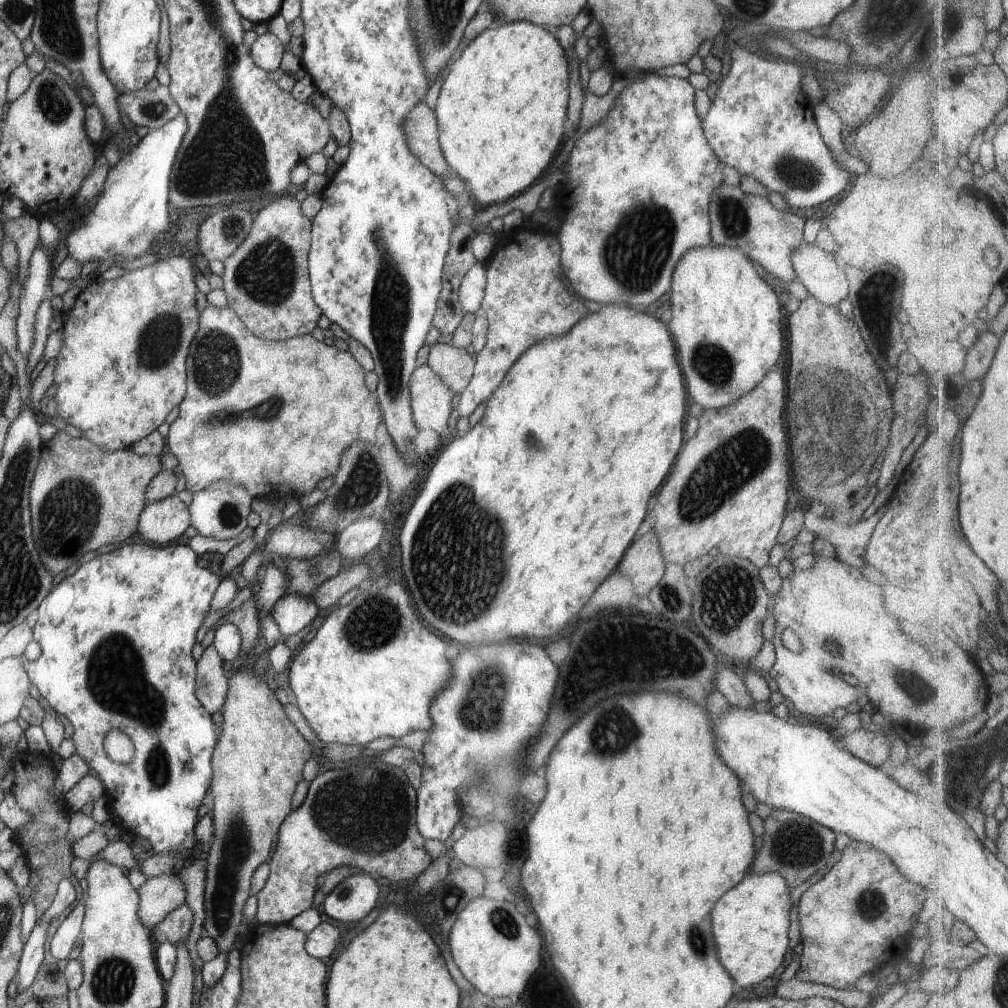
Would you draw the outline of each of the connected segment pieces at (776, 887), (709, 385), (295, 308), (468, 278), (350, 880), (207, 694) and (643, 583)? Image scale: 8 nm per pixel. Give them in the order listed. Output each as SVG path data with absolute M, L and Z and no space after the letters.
M752 870L736 885L727 890L716 902L712 910L712 930L716 943L717 953L722 966L730 973L738 986L754 986L769 976L778 968L784 960L788 950L788 927L790 926L790 887L786 879L778 873L766 873L759 875Z
M710 244L687 250L677 262L671 282L671 321L668 330L674 338L688 392L704 409L721 409L750 392L770 369L778 364L784 350L780 318L782 310L776 292L760 278L754 260L738 247Z
M292 192L282 194L278 200L275 199L258 212L247 237L223 262L223 290L227 295L228 306L257 337L267 341L285 341L292 337L311 334L323 314L310 292L308 259L312 225L311 219L301 213L301 202L293 198Z
M476 262L464 275L459 288L459 301L466 313L480 312L481 302L487 285L487 267Z
M368 873L349 876L326 896L324 910L328 916L344 922L360 922L378 904L378 884Z
M212 644L197 660L195 693L206 710L213 714L221 711L229 687L229 677L223 669L223 658Z
M650 530L634 546L630 546L618 570L631 576L635 593L638 596L646 597L662 580L665 564L659 536L656 536L654 530Z

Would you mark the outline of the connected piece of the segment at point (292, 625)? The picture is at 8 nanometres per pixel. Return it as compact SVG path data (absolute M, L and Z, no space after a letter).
M302 594L282 596L274 604L272 616L285 637L300 632L317 617L319 607Z

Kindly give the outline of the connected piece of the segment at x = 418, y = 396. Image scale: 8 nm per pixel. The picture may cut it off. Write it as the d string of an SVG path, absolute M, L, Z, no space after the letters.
M427 364L416 367L410 379L410 388L415 425L420 431L432 429L446 434L455 392Z

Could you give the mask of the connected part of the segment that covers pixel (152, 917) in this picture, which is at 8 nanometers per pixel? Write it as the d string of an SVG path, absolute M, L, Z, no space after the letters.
M161 874L148 879L138 890L138 916L144 926L154 932L154 928L161 923L175 908L185 904L186 889L183 882L176 875Z

